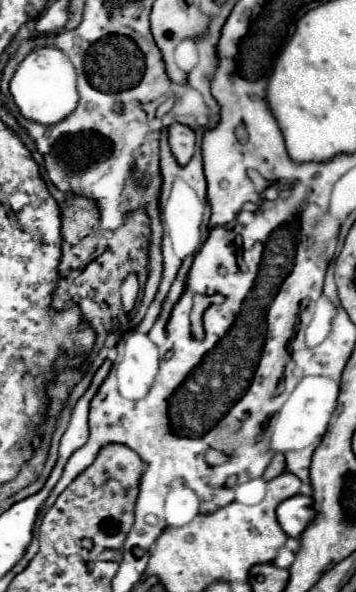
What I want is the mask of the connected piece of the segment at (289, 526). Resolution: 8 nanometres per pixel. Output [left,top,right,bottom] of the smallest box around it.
[276,495,312,537]

